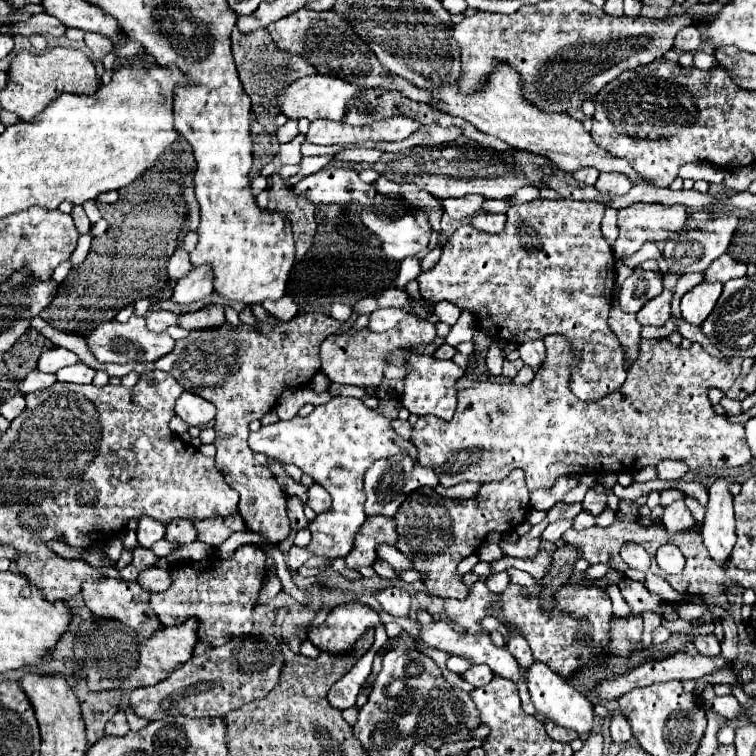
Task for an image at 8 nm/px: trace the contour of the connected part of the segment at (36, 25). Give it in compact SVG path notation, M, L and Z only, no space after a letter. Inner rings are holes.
M37 14L37 16L31 16L25 22L15 22L15 24L9 24L9 26L15 30L15 34L25 34L25 36L51 34L51 36L59 38L67 30L67 26L63 22L59 22L55 16L49 16L49 14Z

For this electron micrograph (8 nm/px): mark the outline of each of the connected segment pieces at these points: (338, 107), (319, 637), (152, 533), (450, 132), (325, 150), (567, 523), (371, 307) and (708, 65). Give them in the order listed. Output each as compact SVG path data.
M313 74L313 76L303 76L295 82L291 82L285 90L279 92L279 96L271 102L281 114L285 114L291 120L299 120L299 118L307 118L307 120L341 120L345 116L345 108L349 104L351 98L355 98L355 94L359 94L361 88L351 86L347 82L343 82L341 78L335 76L321 76L321 74Z
M353 602L343 604L329 612L323 626L309 632L309 640L331 656L347 656L357 648L357 642L381 624L377 610L371 606Z
M141 518L139 520L139 528L137 528L139 546L151 548L157 540L163 538L163 534L165 534L165 524L155 522L153 518Z
M431 124L431 126L421 126L419 130L415 130L409 138L401 140L401 142L365 142L361 146L365 148L377 148L381 152L405 152L409 148L415 146L441 146L445 142L453 142L455 138L459 138L461 130L451 126L451 128L443 128L439 124Z
M303 142L303 146L301 146L303 156L323 156L324 154L335 154L339 150L341 150L339 144L335 144L335 146L317 146L317 144L311 144L311 142Z
M557 520L553 524L549 524L543 532L543 540L549 540L549 542L557 542L569 528L573 526L573 520Z
M368 296L360 300L353 308L353 312L357 315L357 317L363 314L371 314L373 311L377 309L377 304L375 298L372 296Z
M695 52L693 56L693 66L699 70L711 70L717 66L715 56L713 54L705 54L705 52Z

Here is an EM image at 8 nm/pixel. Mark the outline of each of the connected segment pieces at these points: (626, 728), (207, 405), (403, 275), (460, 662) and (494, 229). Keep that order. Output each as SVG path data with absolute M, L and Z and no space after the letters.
M621 714L613 716L613 722L611 722L611 736L615 738L615 742L629 742L629 738L633 736L627 718L623 718Z
M183 392L175 402L175 414L189 426L203 428L215 418L215 406L205 398L199 398L191 392Z
M417 256L403 258L401 266L399 266L399 274L397 274L397 278L395 278L395 282L391 286L393 288L404 289L419 274L421 274L421 258L417 258Z
M451 656L451 658L447 660L447 668L449 668L451 672L455 672L455 674L465 672L469 666L471 666L471 662L467 662L467 658L463 658L463 656Z
M479 212L473 220L471 220L471 226L481 230L481 232L487 232L487 234L499 234L503 228L505 228L505 222L507 222L507 216L505 214L489 214L489 212Z

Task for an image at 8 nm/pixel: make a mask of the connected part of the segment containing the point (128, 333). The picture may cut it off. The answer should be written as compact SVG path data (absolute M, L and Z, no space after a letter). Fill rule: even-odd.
M131 316L129 322L125 322L125 324L119 324L115 320L105 322L105 324L97 326L89 336L85 336L85 340L99 362L113 362L113 364L155 362L161 356L169 354L175 346L175 340L167 332L163 332L163 334L149 332L145 326L145 318L137 318L137 316Z

